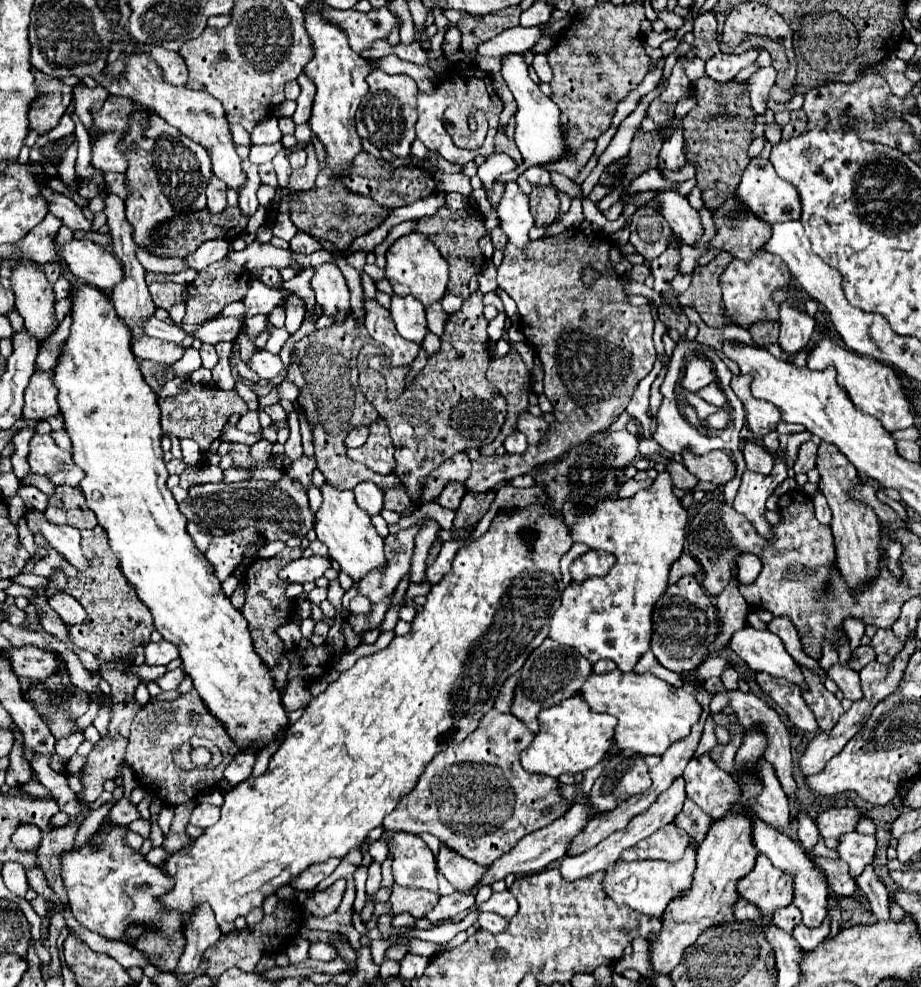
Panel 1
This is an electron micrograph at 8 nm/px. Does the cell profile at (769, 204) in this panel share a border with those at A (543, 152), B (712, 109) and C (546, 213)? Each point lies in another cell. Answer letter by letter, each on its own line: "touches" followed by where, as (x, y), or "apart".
A: apart
B: touches (741, 175)
C: apart

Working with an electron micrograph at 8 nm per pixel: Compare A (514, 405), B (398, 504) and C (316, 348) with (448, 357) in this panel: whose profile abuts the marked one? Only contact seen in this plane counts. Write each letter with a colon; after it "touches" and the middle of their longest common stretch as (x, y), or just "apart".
A: touches (504, 401)
B: touches (407, 493)
C: touches (359, 383)

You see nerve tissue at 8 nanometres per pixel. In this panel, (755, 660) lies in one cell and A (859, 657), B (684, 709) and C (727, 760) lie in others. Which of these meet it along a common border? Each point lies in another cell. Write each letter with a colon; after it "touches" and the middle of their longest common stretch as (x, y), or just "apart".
A: apart
B: apart
C: apart

